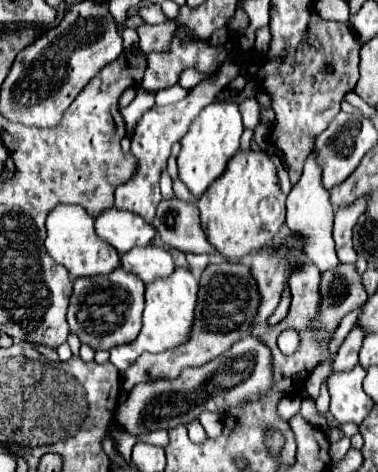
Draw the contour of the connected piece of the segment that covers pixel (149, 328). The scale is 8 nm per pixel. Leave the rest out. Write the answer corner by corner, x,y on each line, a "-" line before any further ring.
180,266
170,276
162,276
146,284
146,306
142,318
144,326
138,338
126,346
114,346
114,350
110,350
110,362
118,368
118,372
128,370
134,364
134,360
144,352
162,352
186,340
194,320
196,292
198,292
196,278
190,274
188,268
180,268

